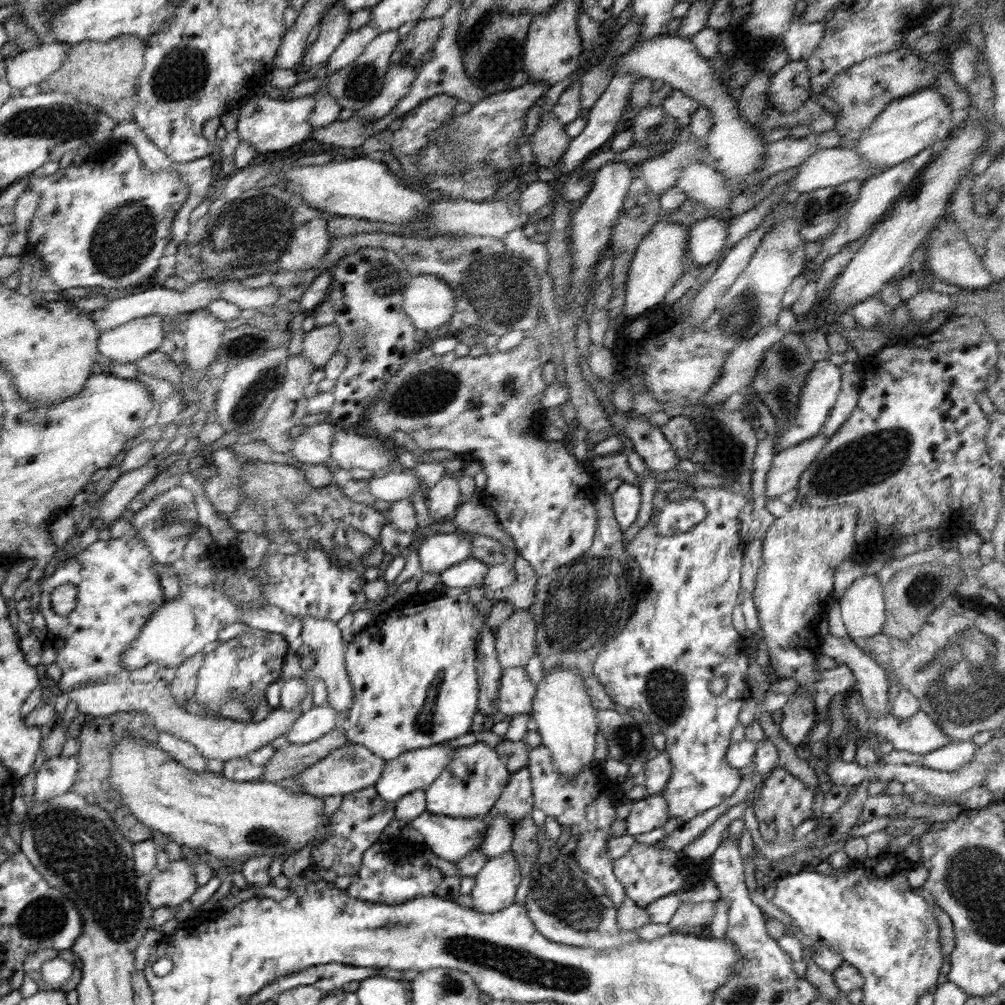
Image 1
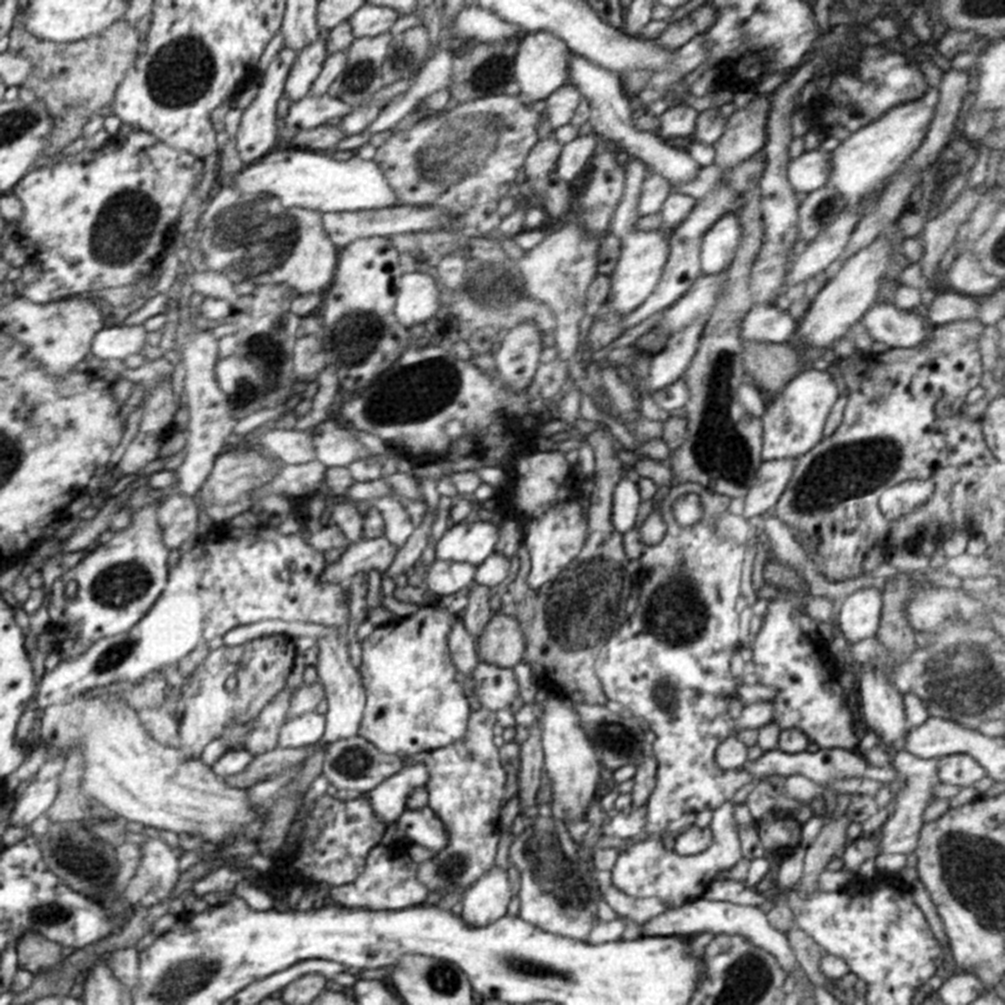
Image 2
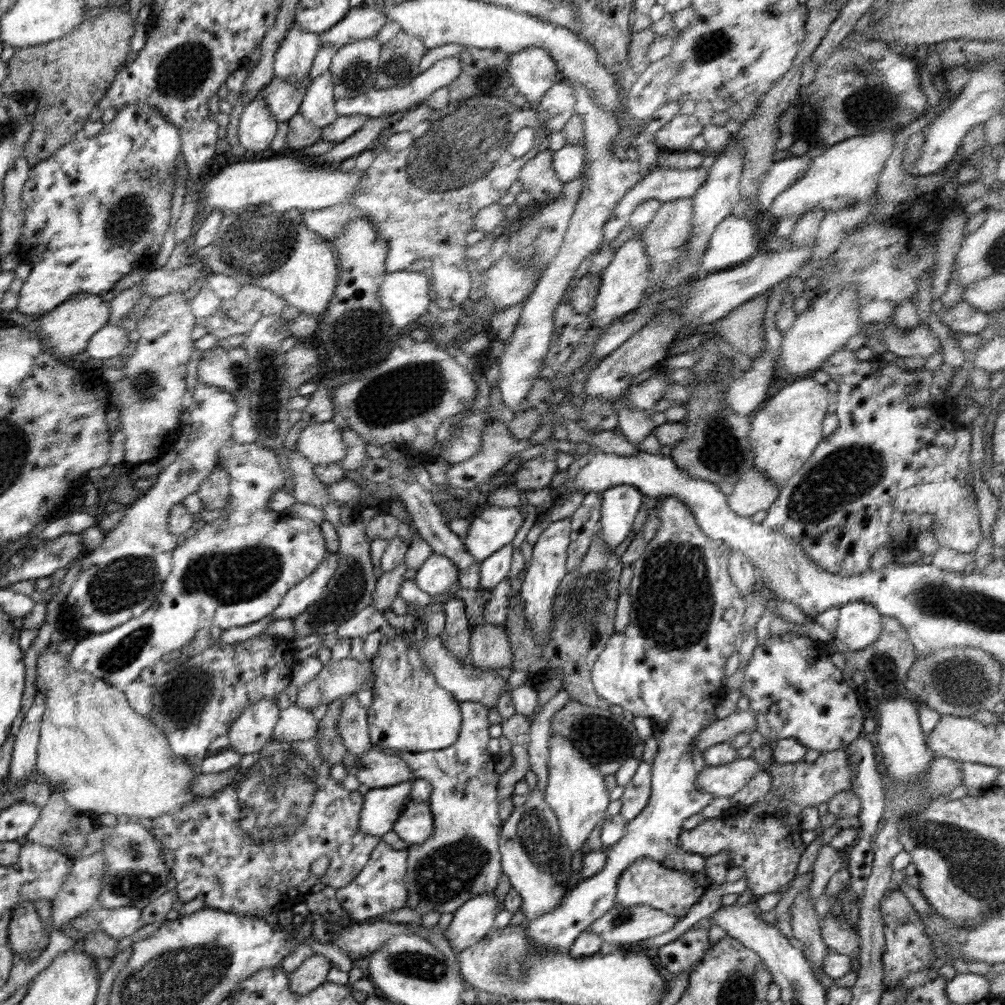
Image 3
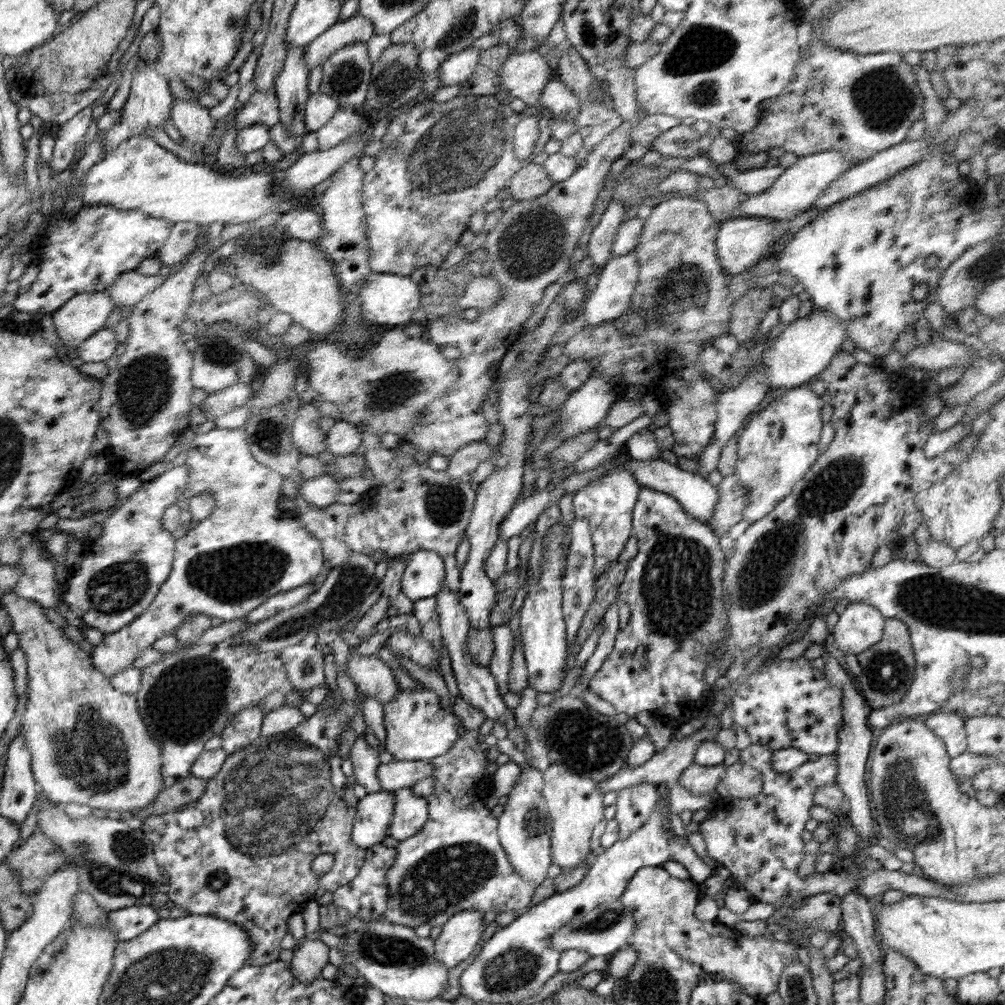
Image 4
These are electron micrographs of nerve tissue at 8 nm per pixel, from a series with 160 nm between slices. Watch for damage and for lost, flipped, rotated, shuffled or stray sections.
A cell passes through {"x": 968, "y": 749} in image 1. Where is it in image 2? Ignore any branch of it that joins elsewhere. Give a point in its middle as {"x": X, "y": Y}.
{"x": 955, "y": 770}

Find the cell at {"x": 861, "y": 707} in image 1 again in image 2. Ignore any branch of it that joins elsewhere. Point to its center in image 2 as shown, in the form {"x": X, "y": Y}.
{"x": 1004, "y": 759}

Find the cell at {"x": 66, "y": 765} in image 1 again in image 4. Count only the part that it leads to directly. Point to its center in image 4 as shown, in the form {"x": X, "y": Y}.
{"x": 0, "y": 836}

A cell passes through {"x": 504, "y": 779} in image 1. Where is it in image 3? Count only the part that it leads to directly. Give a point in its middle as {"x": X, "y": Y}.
{"x": 462, "y": 860}

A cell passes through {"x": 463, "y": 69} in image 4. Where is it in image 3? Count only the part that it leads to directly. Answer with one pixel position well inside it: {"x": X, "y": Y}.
{"x": 376, "y": 103}

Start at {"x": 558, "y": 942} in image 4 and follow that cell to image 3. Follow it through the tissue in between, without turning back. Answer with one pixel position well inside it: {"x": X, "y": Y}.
{"x": 626, "y": 925}

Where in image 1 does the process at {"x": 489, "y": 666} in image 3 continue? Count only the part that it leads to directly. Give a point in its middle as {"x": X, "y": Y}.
{"x": 516, "y": 641}

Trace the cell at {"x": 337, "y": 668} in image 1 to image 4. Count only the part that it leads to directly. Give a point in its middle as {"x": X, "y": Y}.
{"x": 365, "y": 759}

